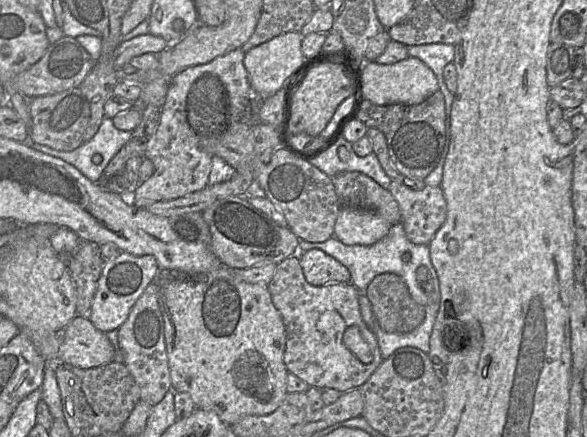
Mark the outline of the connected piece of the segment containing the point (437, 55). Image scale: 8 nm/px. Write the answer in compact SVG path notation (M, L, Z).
M431 43L422 45L407 46L409 56L423 61L436 75L439 82L444 82L443 71L447 64L453 62L455 56L455 46L453 44Z

